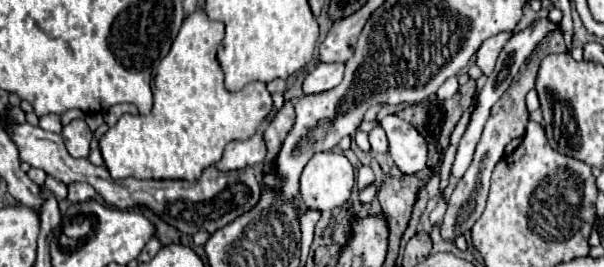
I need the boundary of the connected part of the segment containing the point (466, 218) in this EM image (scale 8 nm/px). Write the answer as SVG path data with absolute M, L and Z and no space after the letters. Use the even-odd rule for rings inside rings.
M554 29L550 31L550 35L546 35L546 39L542 39L542 43L534 49L534 53L530 55L530 59L526 61L526 65L522 67L522 71L516 75L516 81L508 87L506 91L506 99L500 99L498 105L492 107L490 111L490 119L484 127L484 133L478 141L478 147L476 147L476 153L474 153L474 161L472 165L468 167L468 171L464 173L464 177L458 181L450 201L448 201L448 211L444 215L444 223L440 227L440 235L446 239L446 241L452 241L454 237L458 235L464 235L466 231L472 229L472 225L480 219L480 215L484 213L486 209L486 201L488 201L488 191L490 191L490 175L496 167L496 163L504 157L504 147L514 139L514 137L520 137L524 135L524 129L526 129L526 123L528 123L528 111L526 111L526 95L530 89L534 89L534 83L536 83L536 77L538 77L538 67L540 67L540 61L546 57L546 55L552 55L552 53L564 53L566 51L566 43L562 39L562 31L560 29Z

